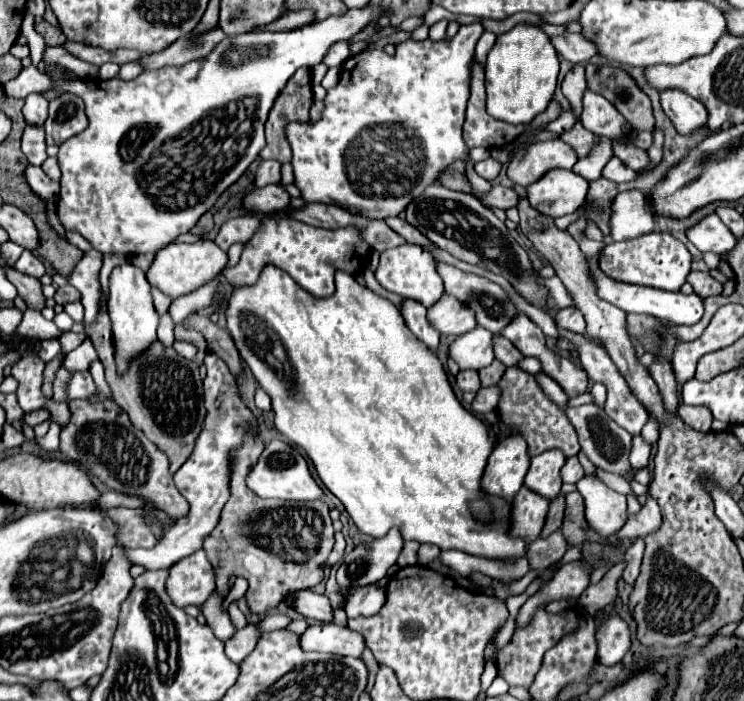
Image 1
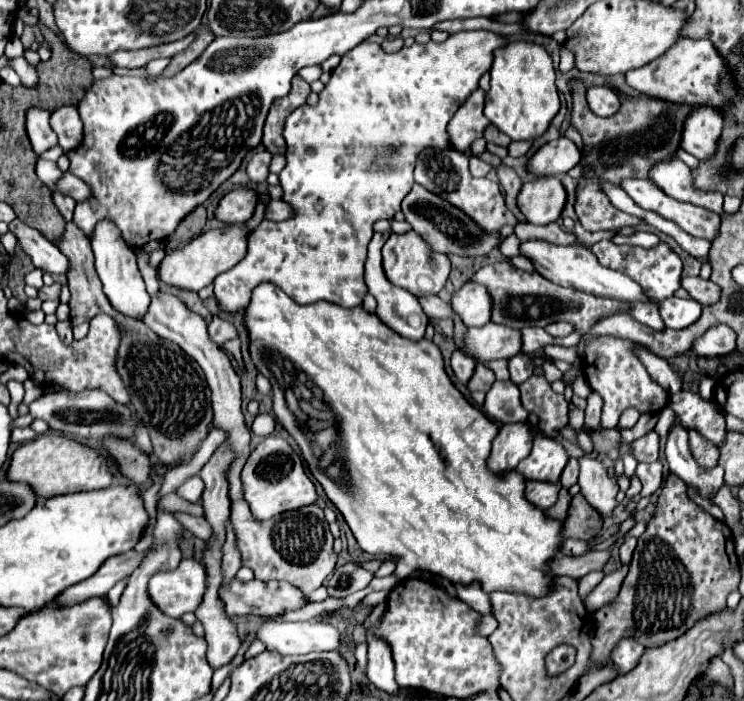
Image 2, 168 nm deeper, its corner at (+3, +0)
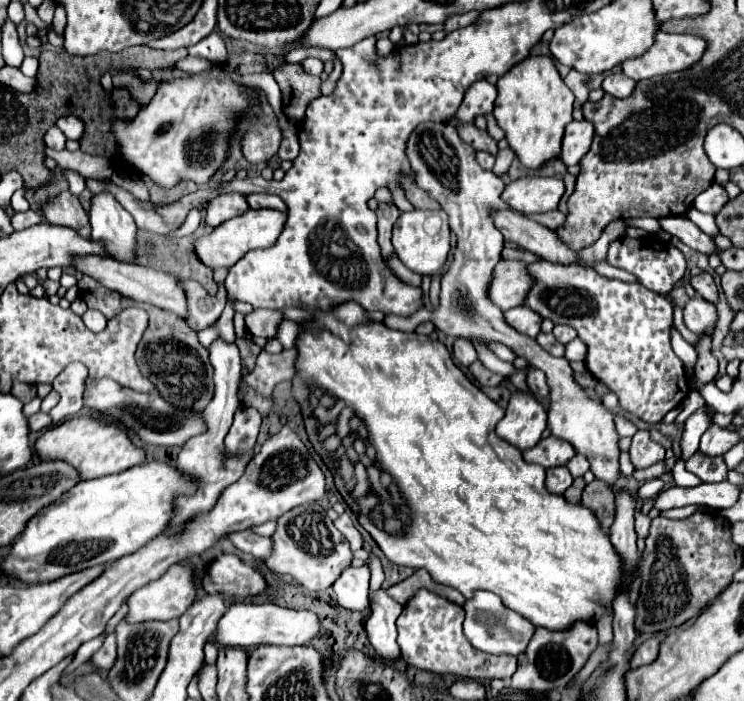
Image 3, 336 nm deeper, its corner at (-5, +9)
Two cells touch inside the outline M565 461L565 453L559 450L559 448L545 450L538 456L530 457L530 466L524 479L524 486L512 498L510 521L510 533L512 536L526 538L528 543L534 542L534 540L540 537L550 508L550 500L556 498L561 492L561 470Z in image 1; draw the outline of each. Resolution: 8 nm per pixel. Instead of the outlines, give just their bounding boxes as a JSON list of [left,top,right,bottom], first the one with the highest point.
[[524,448,566,500],[510,487,550,543]]

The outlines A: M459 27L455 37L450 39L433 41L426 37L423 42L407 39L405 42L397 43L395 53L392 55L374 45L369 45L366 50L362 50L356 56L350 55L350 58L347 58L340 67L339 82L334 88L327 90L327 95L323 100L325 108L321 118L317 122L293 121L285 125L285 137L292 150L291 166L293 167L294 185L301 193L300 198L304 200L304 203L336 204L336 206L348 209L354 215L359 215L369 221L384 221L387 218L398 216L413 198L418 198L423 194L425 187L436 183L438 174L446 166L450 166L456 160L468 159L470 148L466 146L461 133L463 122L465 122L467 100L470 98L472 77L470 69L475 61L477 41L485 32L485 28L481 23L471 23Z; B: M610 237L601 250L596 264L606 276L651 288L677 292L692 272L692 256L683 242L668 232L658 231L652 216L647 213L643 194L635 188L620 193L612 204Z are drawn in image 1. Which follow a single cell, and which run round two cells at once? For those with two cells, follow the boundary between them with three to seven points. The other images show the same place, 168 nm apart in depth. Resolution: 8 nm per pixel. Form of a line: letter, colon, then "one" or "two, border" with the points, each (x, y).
A: one
B: two, border (656, 230), (651, 230), (639, 237), (623, 241), (609, 240)

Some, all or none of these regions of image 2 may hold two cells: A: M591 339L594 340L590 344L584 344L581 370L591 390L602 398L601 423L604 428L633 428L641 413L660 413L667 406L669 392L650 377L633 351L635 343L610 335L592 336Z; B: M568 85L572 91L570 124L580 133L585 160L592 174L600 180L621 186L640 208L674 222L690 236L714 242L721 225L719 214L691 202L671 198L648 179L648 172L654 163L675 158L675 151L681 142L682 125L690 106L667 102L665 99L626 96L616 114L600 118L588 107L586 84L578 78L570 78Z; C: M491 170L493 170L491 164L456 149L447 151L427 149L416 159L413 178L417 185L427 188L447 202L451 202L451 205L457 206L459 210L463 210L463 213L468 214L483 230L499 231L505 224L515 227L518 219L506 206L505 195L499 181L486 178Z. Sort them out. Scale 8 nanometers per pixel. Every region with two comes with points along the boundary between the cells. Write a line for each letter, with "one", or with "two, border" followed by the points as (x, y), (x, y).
A: two, border (640, 413), (632, 406), (626, 408), (617, 420), (617, 426)
B: two, border (647, 177), (625, 177), (619, 185)
C: two, border (469, 155), (469, 172), (476, 177), (485, 177)

